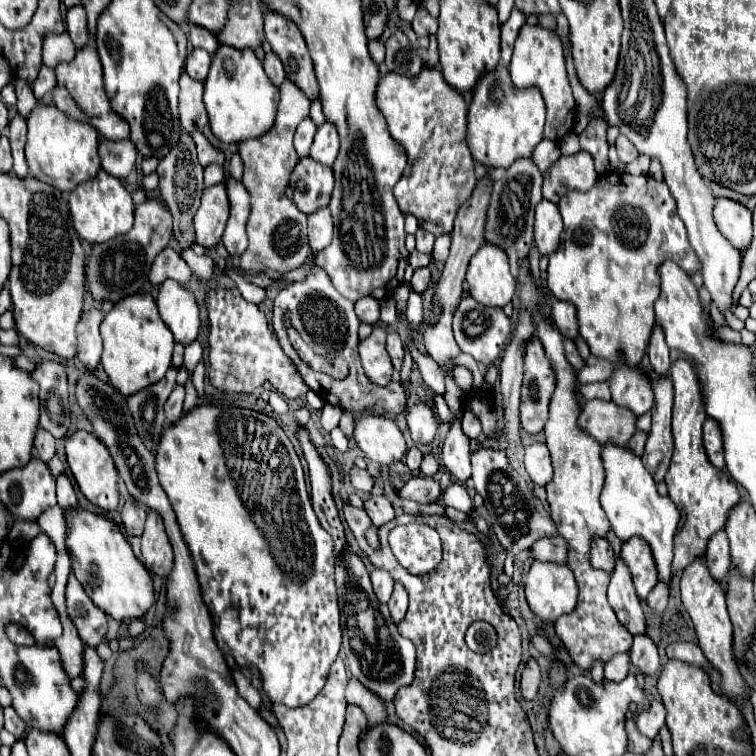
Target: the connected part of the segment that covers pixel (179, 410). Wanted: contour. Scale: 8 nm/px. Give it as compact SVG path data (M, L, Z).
M175 386L171 396L165 402L165 414L167 414L167 424L173 424L175 418L183 414L183 398L185 398L185 386Z

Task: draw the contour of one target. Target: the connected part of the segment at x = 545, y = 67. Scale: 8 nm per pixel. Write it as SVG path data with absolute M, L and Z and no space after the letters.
M525 24L515 40L509 72L517 88L537 86L541 90L543 100L547 104L547 136L545 138L559 142L563 136L567 136L575 126L575 100L573 100L569 76L567 76L565 54L563 54L563 44L559 36L553 30L547 30L539 24L537 26Z

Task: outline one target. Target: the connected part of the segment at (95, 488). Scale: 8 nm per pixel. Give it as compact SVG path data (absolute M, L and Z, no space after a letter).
M77 430L65 440L65 452L67 452L67 462L69 468L79 484L79 490L85 494L89 502L103 510L117 510L119 506L119 488L117 488L117 468L113 464L113 458L101 440L97 440L91 432Z

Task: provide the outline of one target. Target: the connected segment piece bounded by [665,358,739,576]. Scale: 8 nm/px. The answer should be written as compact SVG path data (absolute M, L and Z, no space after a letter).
M677 358L671 366L669 376L675 388L675 408L673 408L675 450L671 468L665 476L665 484L671 502L679 508L681 514L681 522L675 532L673 544L673 576L677 576L693 560L697 550L705 550L705 544L711 538L711 534L725 526L729 510L739 502L739 492L735 482L731 482L731 478L727 476L727 472L715 468L709 462L707 452L703 448L703 424L709 416L705 412L703 388L693 364L683 358Z

